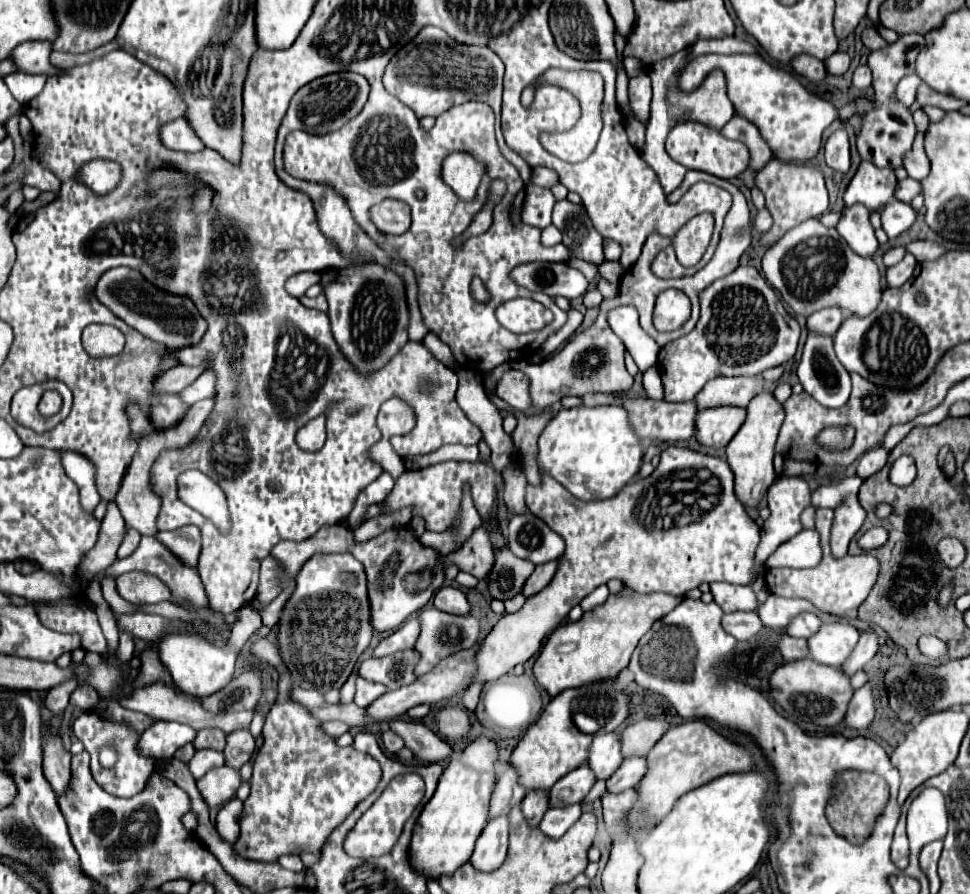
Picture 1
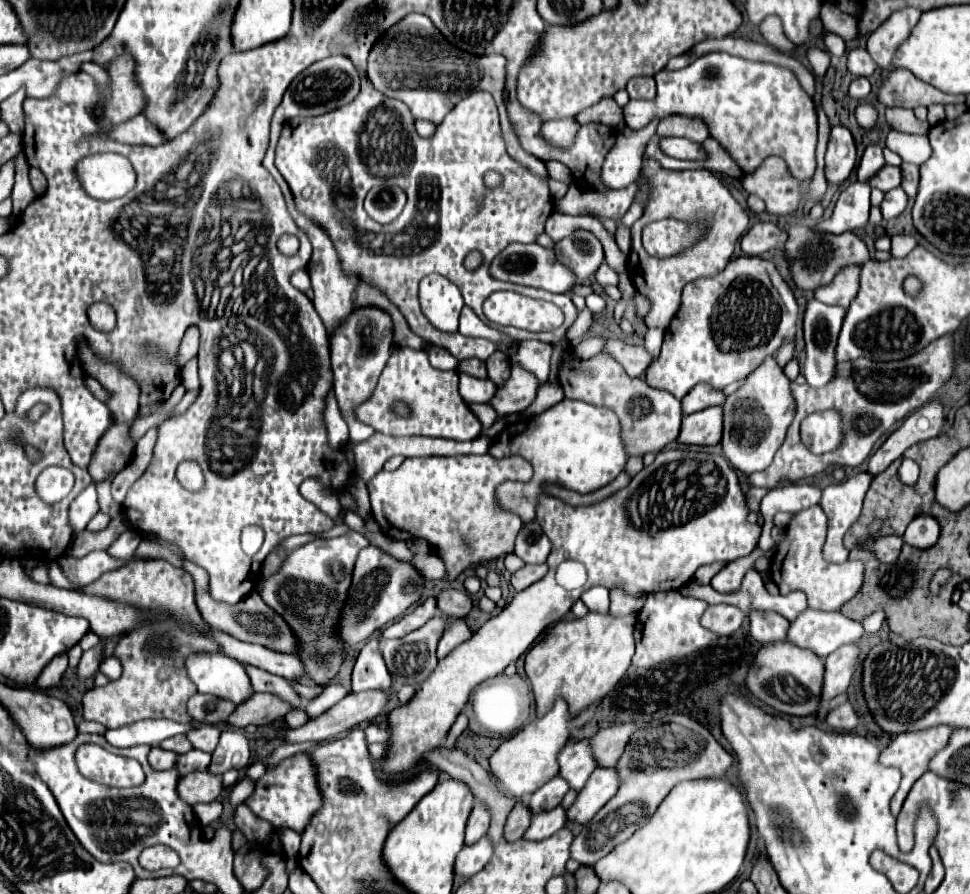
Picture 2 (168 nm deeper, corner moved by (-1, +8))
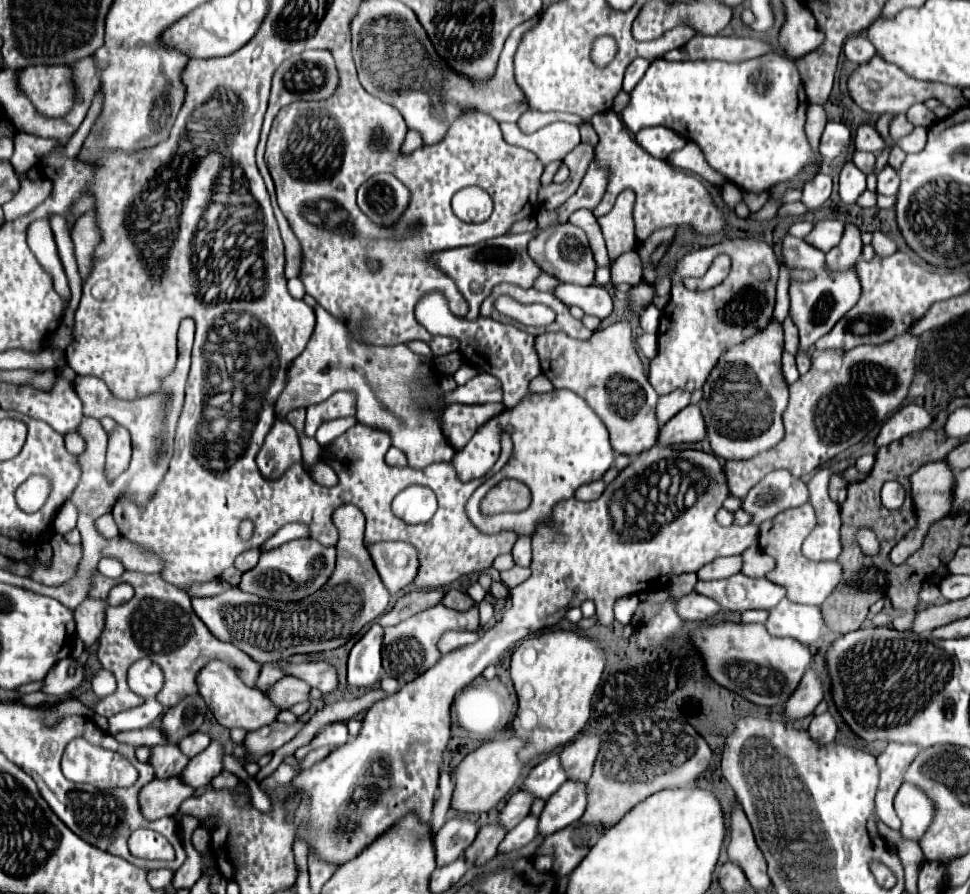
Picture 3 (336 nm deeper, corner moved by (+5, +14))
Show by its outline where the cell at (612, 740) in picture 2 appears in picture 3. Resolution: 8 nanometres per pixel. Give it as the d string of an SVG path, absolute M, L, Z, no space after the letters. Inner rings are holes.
M582 733L572 743L562 747L560 759L568 773L568 779L576 779L576 781L590 779L600 745L602 741L598 733Z

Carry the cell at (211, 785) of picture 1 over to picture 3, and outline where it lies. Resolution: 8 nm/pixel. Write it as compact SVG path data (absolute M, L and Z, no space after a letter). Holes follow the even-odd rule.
M180 777L154 779L140 789L140 807L146 819L160 819L166 815L176 815L182 801L192 797L196 791L186 785Z

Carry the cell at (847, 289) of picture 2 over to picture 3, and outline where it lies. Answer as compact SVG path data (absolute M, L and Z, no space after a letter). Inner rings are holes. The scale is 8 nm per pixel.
M846 225L844 237L840 245L826 253L826 269L828 271L850 271L858 257L862 255L862 239L860 231L854 225Z

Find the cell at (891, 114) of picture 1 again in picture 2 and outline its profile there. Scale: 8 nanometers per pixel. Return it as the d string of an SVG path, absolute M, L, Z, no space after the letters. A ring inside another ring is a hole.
M904 7L896 11L884 21L874 33L868 37L868 53L878 63L878 67L888 69L892 65L892 55L896 47L910 35L912 27L918 23L922 11L916 7Z

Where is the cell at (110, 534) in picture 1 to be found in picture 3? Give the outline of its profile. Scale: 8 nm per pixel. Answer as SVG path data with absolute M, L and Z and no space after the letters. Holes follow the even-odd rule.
M78 433L66 435L64 441L66 441L66 449L68 449L70 453L74 453L74 455L82 455L82 453L86 451L86 441L84 441L84 437L78 435Z

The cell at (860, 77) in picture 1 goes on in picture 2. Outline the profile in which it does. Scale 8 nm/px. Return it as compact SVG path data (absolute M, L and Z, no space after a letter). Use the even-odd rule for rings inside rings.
M856 47L848 51L848 71L856 77L870 77L876 71L876 63L864 47Z

